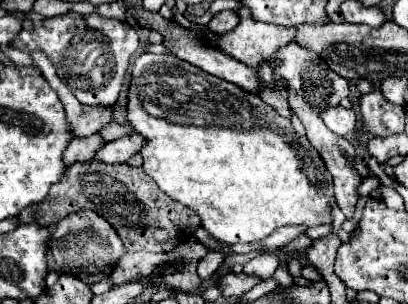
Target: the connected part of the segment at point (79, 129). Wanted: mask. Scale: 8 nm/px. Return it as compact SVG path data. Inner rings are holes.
M34 52L32 54L36 66L42 70L44 78L48 80L48 84L56 90L58 98L64 104L64 112L68 114L68 124L72 130L72 138L84 138L84 136L92 136L98 132L98 128L106 126L112 120L112 110L108 106L82 106L76 96L70 92L70 88L58 78L56 68L52 66L52 62L48 62L48 58L42 52Z

